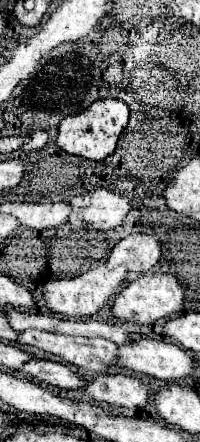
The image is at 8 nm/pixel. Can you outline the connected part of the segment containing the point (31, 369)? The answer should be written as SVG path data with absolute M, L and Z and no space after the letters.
M30 359L26 361L18 373L44 383L44 385L52 385L58 389L84 389L86 381L80 379L68 365L64 363L54 363L54 361L40 361L40 359Z

